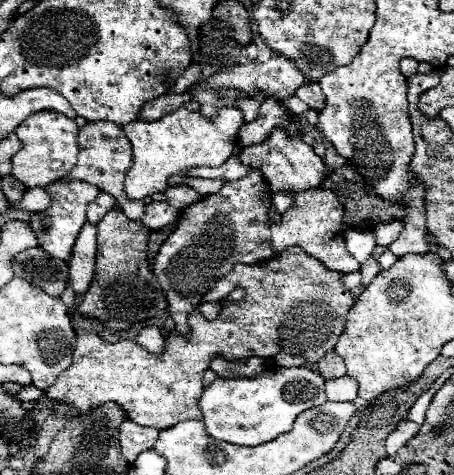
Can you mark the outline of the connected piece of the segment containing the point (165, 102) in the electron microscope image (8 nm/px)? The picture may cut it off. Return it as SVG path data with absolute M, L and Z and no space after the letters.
M168 92L168 94L164 94L160 98L154 98L152 102L144 104L144 108L140 112L140 120L148 120L148 122L150 120L160 120L160 116L178 110L182 104L186 104L190 100L192 100L192 96L188 92L184 92L184 94Z

